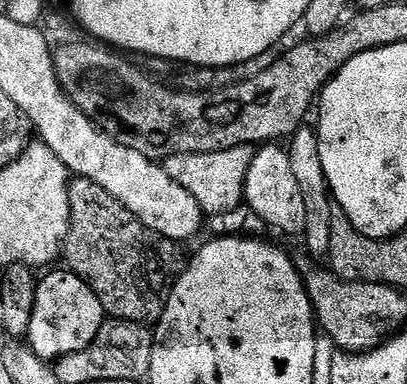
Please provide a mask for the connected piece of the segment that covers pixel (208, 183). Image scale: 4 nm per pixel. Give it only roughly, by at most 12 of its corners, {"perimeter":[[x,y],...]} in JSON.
{"perimeter":[[249,146],[171,156],[163,167],[205,214],[242,207]]}

